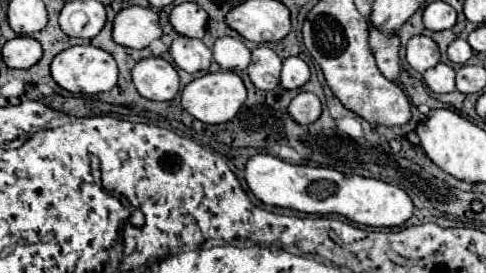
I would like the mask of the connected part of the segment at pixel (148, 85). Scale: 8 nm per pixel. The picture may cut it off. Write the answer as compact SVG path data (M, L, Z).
M149 57L133 67L133 85L149 101L169 101L179 93L179 75L161 57Z

